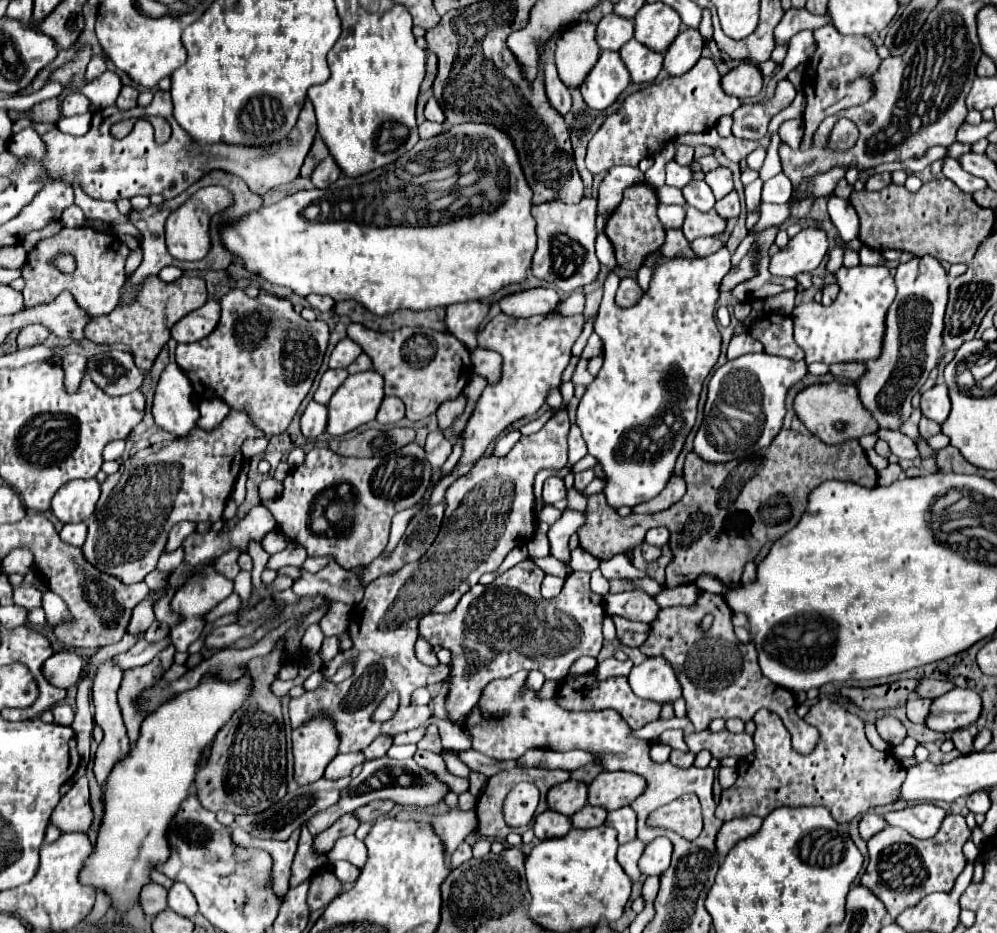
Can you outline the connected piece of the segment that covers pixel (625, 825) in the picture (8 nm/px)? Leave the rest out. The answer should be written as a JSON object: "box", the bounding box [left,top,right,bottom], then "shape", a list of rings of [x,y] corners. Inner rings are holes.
{"box":[605,806,637,844],"shape":[[[629,806],[619,808],[619,810],[607,814],[605,826],[611,826],[617,830],[619,844],[627,844],[627,842],[635,840],[635,836],[637,836],[637,814]]]}

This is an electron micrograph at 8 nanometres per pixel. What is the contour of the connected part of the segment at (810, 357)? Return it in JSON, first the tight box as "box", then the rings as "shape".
{"box":[793,266,895,362],"shape":[[[855,266],[841,268],[835,274],[839,280],[839,296],[831,306],[801,304],[793,310],[795,342],[805,352],[805,362],[865,362],[879,356],[883,344],[885,314],[895,298],[895,282],[885,266]]]}

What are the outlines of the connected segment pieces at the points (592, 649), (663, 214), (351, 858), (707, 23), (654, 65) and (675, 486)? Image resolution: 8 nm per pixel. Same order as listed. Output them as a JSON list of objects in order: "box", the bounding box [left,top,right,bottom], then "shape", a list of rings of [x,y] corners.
[{"box":[419,560,603,720],"shape":[[[523,560],[515,568],[511,568],[505,574],[499,574],[493,584],[487,588],[477,584],[475,588],[469,588],[455,610],[451,614],[427,614],[421,618],[419,634],[427,638],[433,646],[439,642],[443,648],[451,650],[451,692],[447,696],[447,710],[451,720],[459,720],[461,716],[469,714],[479,698],[485,686],[495,678],[507,678],[519,668],[523,670],[539,670],[545,674],[547,680],[563,680],[571,668],[571,664],[581,656],[597,656],[603,646],[603,634],[601,634],[601,620],[603,620],[603,604],[601,596],[593,594],[589,588],[589,574],[587,572],[571,572],[561,596],[553,600],[545,600],[541,596],[541,580],[545,578],[545,572],[533,562]]]},{"box":[659,204,685,230],"shape":[[[659,204],[659,220],[665,226],[665,230],[669,230],[669,228],[681,228],[683,220],[685,220],[685,208],[683,206]]]},{"box":[327,838,367,868],"shape":[[[339,838],[333,846],[333,850],[327,854],[329,862],[337,862],[337,860],[347,860],[357,868],[363,868],[367,862],[367,848],[361,840],[345,840]]]},{"box":[699,10,713,42],"shape":[[[703,10],[703,22],[701,22],[699,26],[699,31],[705,42],[713,38],[711,14],[709,14],[709,10]]]},{"box":[621,38,663,84],"shape":[[[635,38],[629,40],[621,48],[621,60],[627,66],[627,70],[631,74],[631,80],[637,82],[637,84],[653,82],[663,68],[663,54],[643,46]]]},{"box":[633,476,685,514],"shape":[[[673,476],[671,482],[667,484],[667,488],[657,498],[653,498],[653,500],[649,500],[645,504],[639,504],[633,510],[635,512],[643,512],[643,514],[657,514],[657,512],[673,506],[675,502],[679,502],[683,498],[683,494],[685,494],[685,482],[683,482],[683,478]]]}]

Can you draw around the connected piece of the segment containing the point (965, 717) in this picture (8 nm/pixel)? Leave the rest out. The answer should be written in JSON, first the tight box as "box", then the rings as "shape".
{"box":[925,688,981,732],"shape":[[[953,688],[933,700],[925,726],[935,732],[953,732],[973,724],[981,714],[981,698],[967,688]]]}

